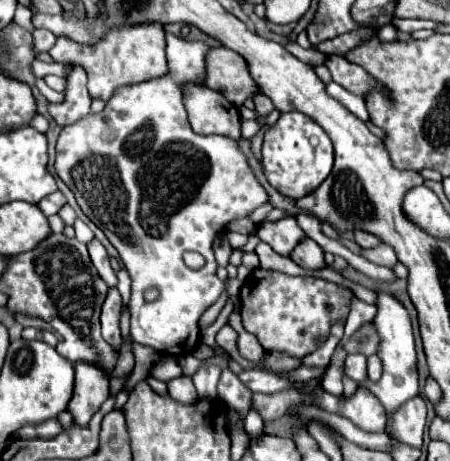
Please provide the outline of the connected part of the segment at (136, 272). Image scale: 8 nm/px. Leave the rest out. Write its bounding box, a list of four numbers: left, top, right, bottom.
[55,33,267,357]

